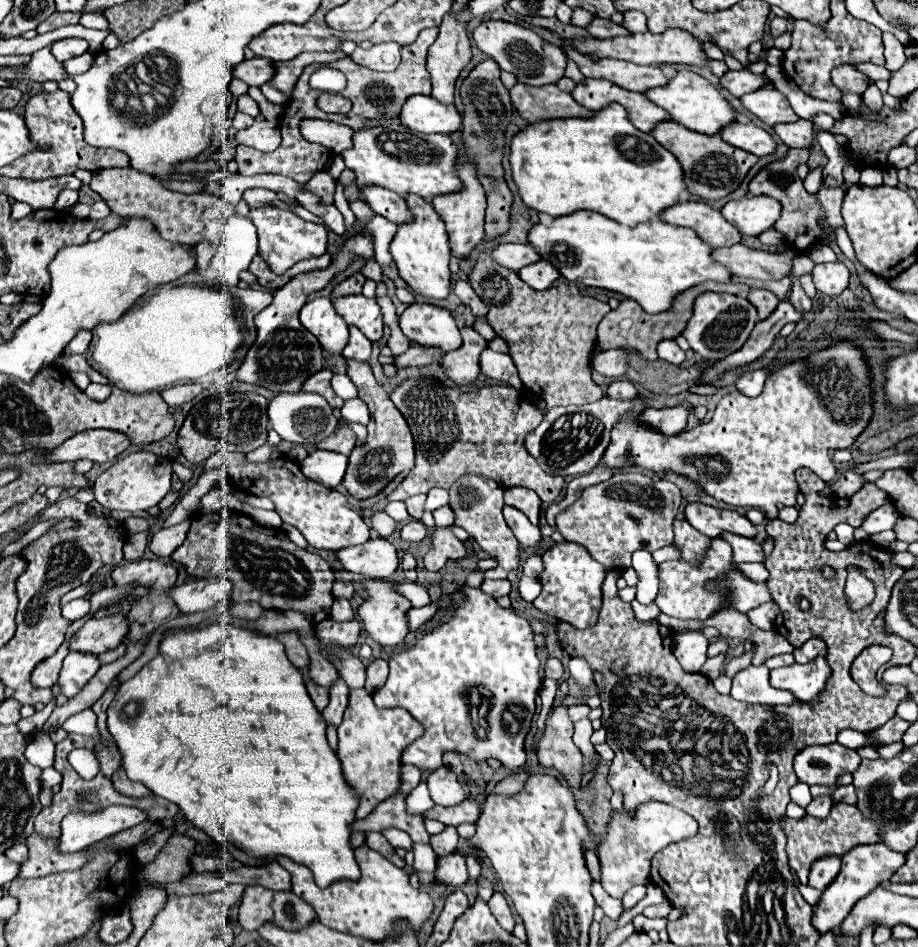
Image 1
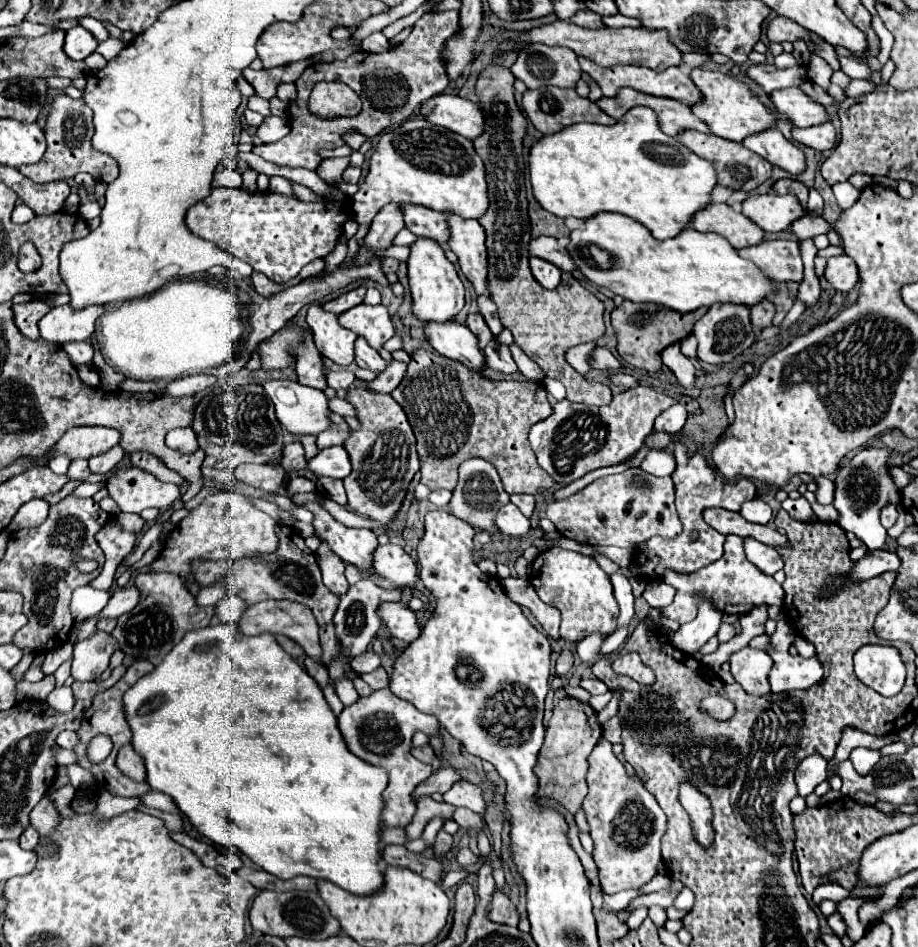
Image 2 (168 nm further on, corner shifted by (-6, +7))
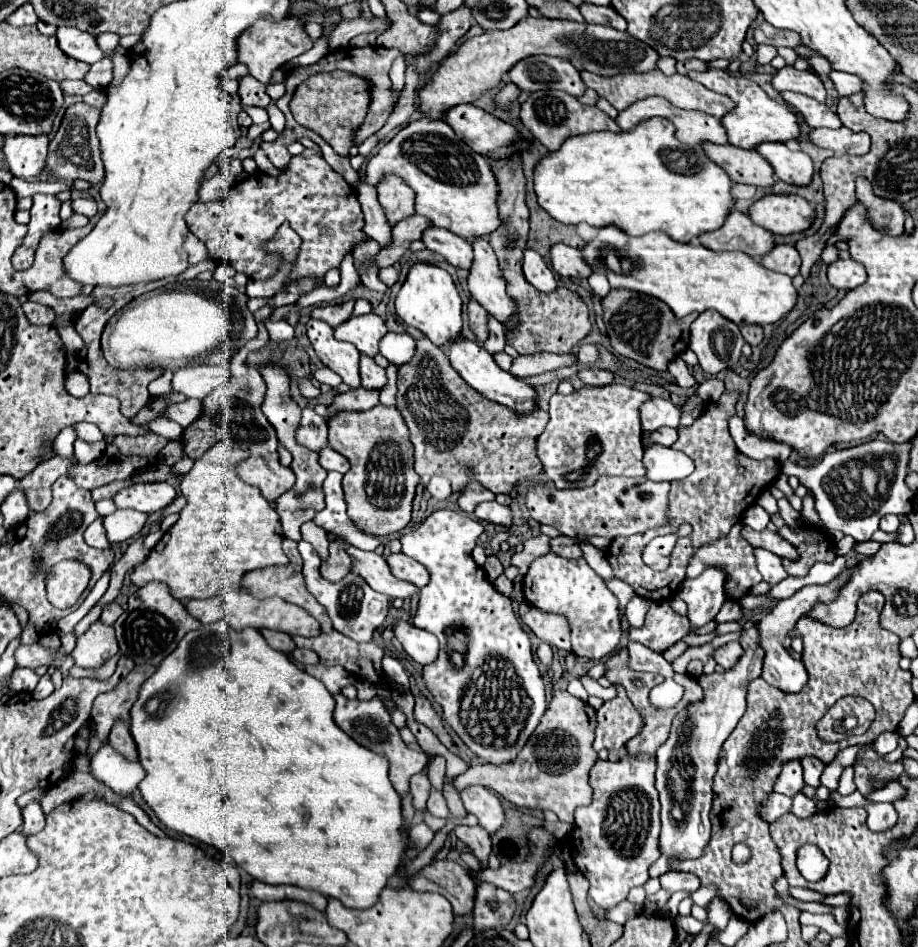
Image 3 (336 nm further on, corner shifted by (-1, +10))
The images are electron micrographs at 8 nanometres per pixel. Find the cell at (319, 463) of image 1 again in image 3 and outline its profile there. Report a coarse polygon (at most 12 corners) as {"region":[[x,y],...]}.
{"region":[[330,446],[320,450],[320,466],[346,474],[350,462]]}

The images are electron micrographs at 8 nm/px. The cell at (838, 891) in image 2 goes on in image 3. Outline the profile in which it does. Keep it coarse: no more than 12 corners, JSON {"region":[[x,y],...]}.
{"region":[[790,888],[790,896],[804,902],[820,902],[822,894],[806,888]]}

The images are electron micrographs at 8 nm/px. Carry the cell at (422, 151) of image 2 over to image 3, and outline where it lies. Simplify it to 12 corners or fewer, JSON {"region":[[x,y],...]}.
{"region":[[410,122],[370,158],[416,212],[460,238],[500,226],[482,154],[446,122]]}

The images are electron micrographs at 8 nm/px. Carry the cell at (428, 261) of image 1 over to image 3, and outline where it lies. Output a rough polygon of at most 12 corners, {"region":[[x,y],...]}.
{"region":[[414,264],[396,314],[444,348],[462,338],[450,274]]}

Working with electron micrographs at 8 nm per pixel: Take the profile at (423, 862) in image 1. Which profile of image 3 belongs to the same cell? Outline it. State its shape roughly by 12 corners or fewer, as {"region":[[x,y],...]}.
{"region":[[430,790],[428,810],[432,816],[450,816],[442,790]]}

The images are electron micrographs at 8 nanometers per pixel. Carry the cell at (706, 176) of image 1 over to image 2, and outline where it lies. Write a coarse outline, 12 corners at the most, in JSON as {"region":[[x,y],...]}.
{"region":[[713,133],[677,137],[711,161],[717,183],[751,191],[771,177],[771,163]]}

